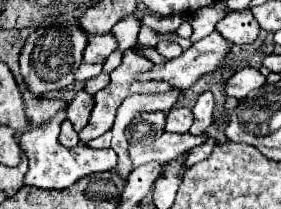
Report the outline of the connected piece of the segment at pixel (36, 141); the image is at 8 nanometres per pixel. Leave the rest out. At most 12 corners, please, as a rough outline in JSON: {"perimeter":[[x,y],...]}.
{"perimeter":[[66,106],[20,134],[24,184],[62,190],[116,166],[112,148],[58,142]]}

